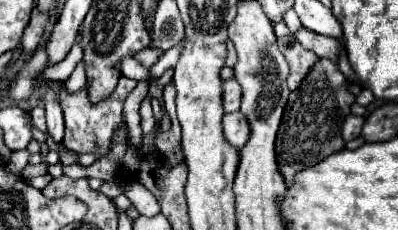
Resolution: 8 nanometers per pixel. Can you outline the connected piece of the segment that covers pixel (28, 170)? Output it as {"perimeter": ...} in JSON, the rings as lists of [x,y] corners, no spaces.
{"perimeter":[[[40,162],[38,165],[27,164],[22,171],[22,177],[24,179],[32,179],[42,174],[48,174],[48,164],[46,162]]]}

